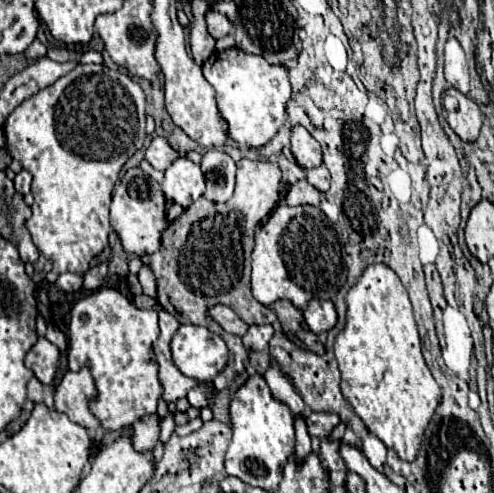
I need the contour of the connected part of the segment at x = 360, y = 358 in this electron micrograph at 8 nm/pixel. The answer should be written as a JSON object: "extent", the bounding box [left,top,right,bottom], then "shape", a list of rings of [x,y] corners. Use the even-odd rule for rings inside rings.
{"extent":[333,263,439,461],"shape":[[[383,263],[369,265],[347,293],[347,323],[337,335],[333,351],[341,371],[341,393],[347,403],[375,437],[379,437],[389,449],[395,449],[403,461],[413,461],[425,437],[425,429],[439,405],[439,385],[423,359],[421,339],[407,291],[401,279]]]}

